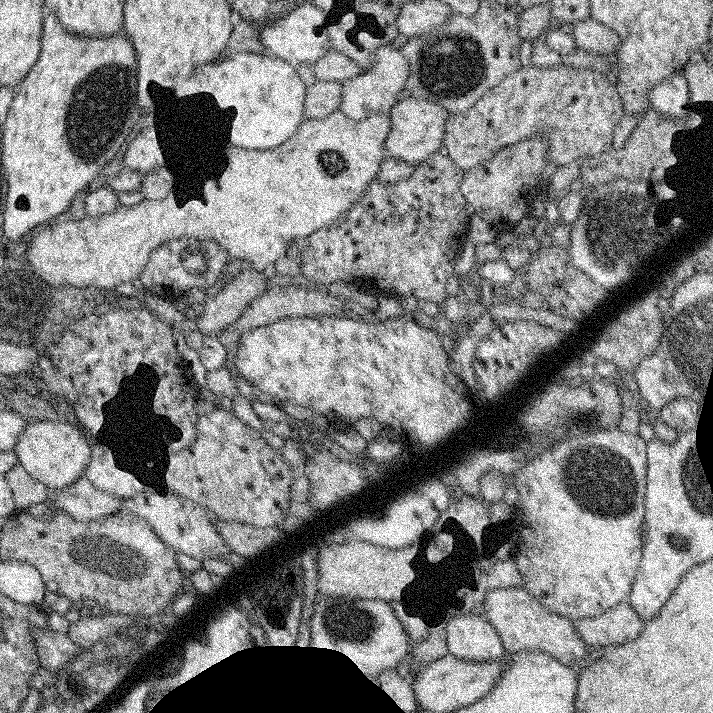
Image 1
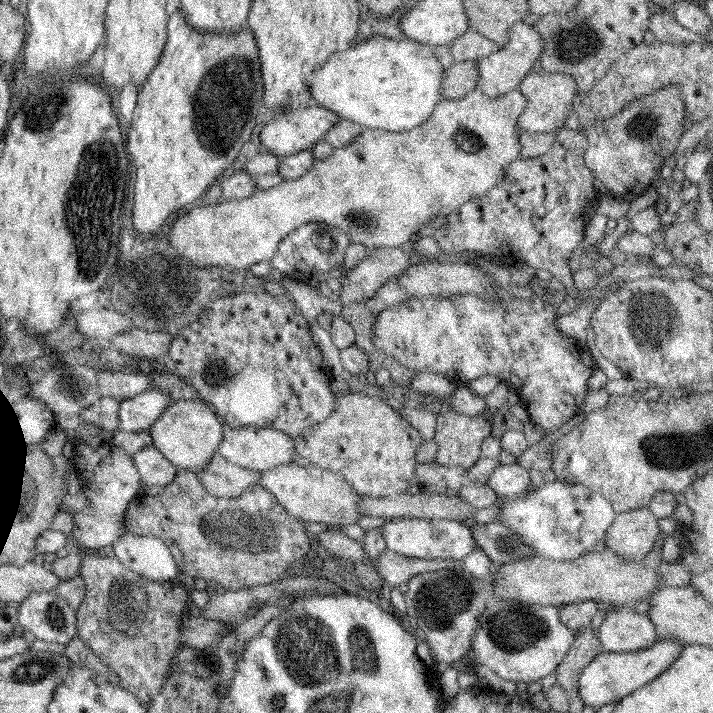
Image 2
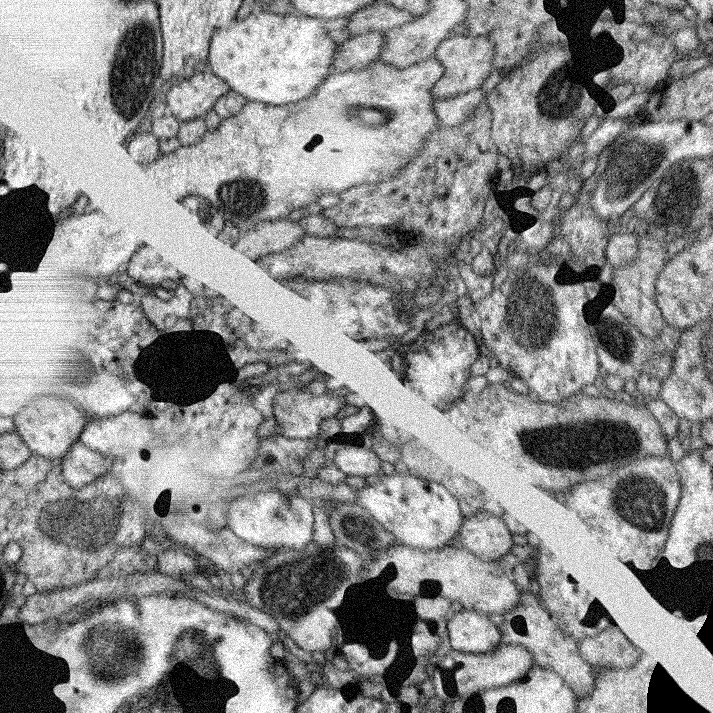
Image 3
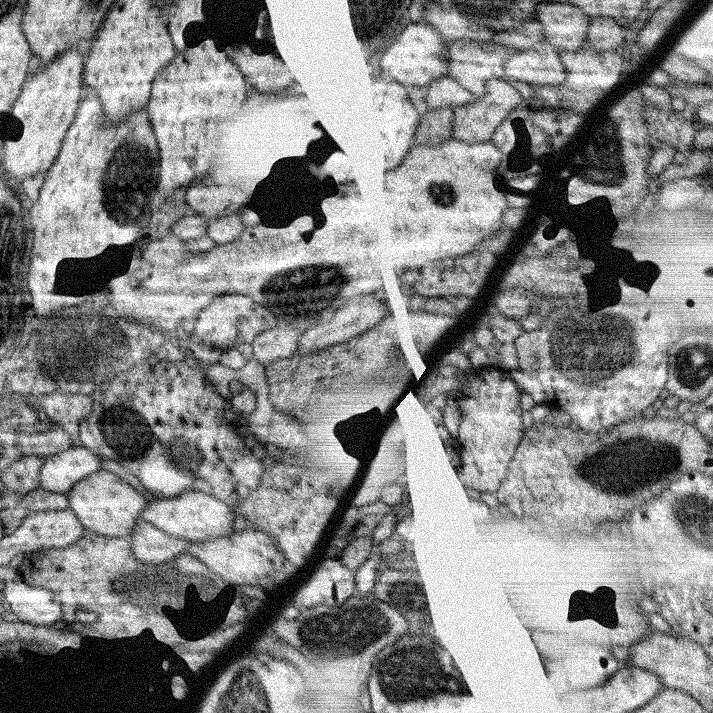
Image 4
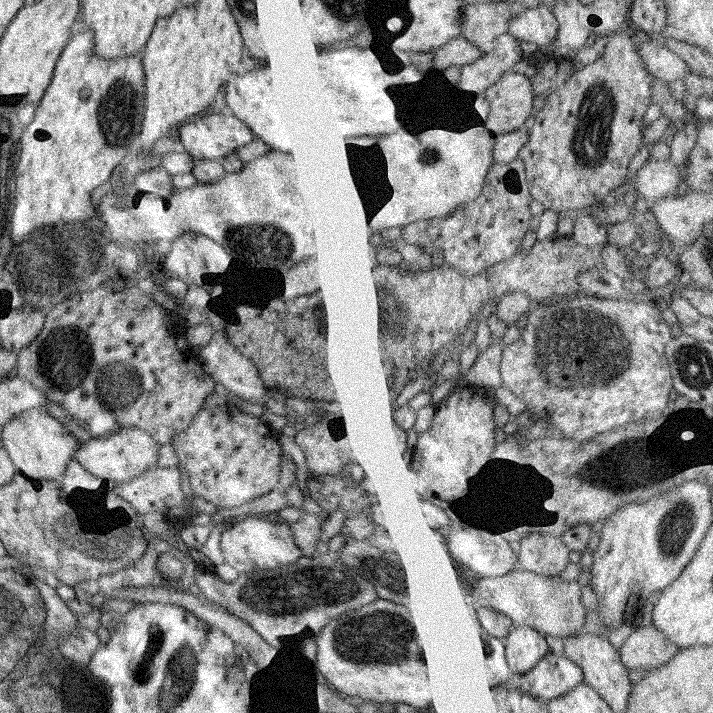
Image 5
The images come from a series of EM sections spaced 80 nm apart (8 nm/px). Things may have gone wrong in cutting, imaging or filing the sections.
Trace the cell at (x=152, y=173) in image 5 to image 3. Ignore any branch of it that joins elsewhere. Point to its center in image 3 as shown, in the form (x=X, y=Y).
(x=144, y=149)

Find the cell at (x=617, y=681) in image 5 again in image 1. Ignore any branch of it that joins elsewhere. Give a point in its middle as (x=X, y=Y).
(x=525, y=625)

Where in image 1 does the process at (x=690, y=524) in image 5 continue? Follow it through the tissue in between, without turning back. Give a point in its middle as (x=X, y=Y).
(x=581, y=538)

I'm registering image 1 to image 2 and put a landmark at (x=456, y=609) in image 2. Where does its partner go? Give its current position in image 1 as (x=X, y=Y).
(x=295, y=594)

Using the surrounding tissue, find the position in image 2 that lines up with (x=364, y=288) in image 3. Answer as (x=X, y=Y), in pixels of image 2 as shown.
(x=479, y=312)

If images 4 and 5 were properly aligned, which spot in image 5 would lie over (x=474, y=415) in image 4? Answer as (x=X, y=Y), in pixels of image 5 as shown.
(x=435, y=428)

